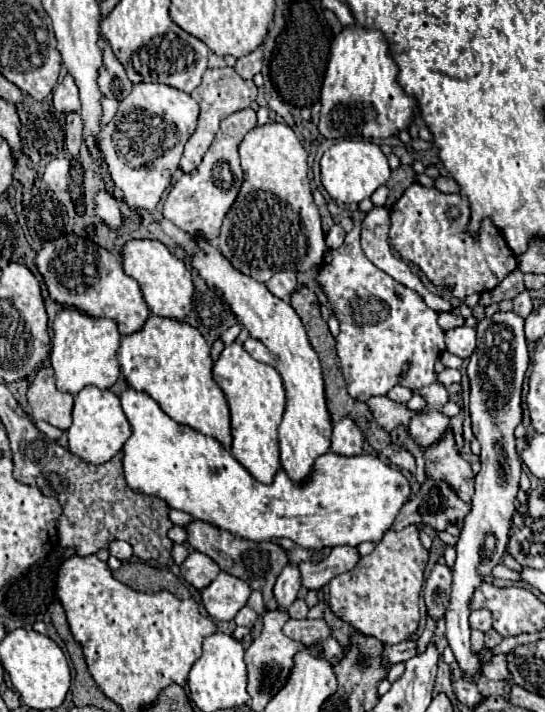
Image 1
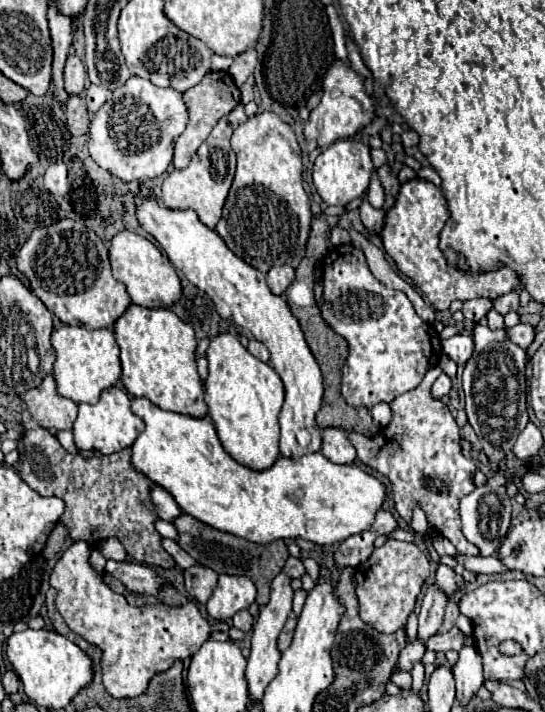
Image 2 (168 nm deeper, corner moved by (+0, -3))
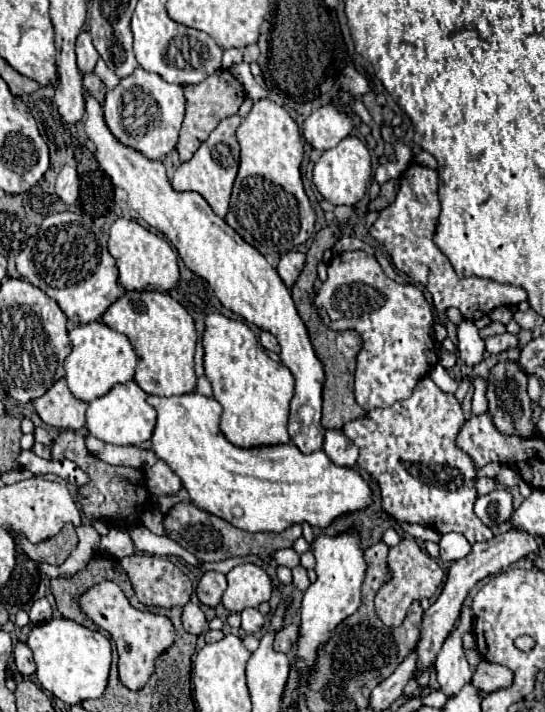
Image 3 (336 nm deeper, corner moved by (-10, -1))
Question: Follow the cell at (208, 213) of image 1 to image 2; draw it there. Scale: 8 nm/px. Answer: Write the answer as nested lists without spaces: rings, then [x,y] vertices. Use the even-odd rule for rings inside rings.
[[[237,105],[229,115],[221,117],[219,123],[213,127],[211,135],[201,143],[197,155],[193,157],[193,161],[189,163],[189,167],[181,169],[181,171],[173,171],[167,175],[167,179],[163,181],[163,203],[169,209],[175,211],[183,211],[183,209],[193,209],[199,215],[199,221],[203,225],[207,225],[209,229],[215,229],[215,225],[221,219],[221,209],[225,205],[229,187],[233,183],[233,175],[235,175],[235,153],[229,145],[229,139],[233,135],[233,131],[245,123],[249,117],[245,115],[245,107]]]

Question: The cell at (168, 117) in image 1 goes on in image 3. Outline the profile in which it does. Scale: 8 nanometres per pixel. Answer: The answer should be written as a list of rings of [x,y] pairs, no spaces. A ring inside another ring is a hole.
[[[137,67],[135,73],[121,79],[115,89],[107,91],[103,113],[111,133],[121,143],[141,151],[149,159],[163,159],[175,149],[179,139],[179,129],[185,117],[183,87],[177,83],[165,83],[159,75]]]

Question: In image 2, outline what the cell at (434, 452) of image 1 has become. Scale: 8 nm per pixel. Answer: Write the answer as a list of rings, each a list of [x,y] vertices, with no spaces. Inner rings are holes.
[[[438,365],[430,368],[417,389],[399,395],[391,403],[393,419],[389,427],[385,427],[375,439],[351,431],[349,441],[357,449],[357,457],[361,459],[361,463],[369,465],[371,469],[377,469],[381,475],[391,479],[395,509],[407,523],[411,521],[413,505],[419,503],[435,531],[447,537],[459,549],[459,553],[471,557],[477,553],[477,547],[471,545],[461,533],[459,501],[475,489],[475,463],[461,453],[461,431],[451,417],[447,405],[433,399],[429,393],[433,381],[442,372]]]

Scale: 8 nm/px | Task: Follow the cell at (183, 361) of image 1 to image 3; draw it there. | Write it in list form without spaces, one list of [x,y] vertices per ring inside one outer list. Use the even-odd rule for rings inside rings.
[[[125,291],[123,297],[119,297],[101,317],[101,323],[111,327],[113,331],[125,335],[137,357],[139,365],[135,369],[135,383],[149,395],[183,395],[195,389],[197,377],[193,371],[193,351],[197,345],[197,331],[191,315],[169,295],[169,293],[159,293],[159,291]]]

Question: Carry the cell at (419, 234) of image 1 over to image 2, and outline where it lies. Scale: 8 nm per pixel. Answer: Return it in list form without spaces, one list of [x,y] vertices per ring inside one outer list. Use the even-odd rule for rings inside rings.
[[[411,179],[401,185],[397,201],[387,211],[385,227],[381,231],[385,253],[397,263],[401,273],[413,279],[413,283],[427,295],[427,299],[435,309],[439,311],[449,309],[451,301],[455,299],[461,301],[475,297],[495,299],[499,295],[509,293],[511,289],[521,289],[517,273],[505,265],[501,265],[495,271],[479,271],[479,273],[471,273],[457,265],[451,265],[445,259],[443,251],[439,249],[439,233],[445,227],[447,219],[449,219],[447,199],[439,191],[439,187],[423,179]]]

